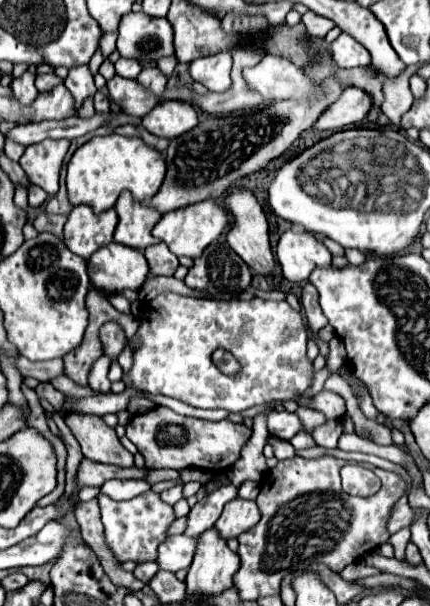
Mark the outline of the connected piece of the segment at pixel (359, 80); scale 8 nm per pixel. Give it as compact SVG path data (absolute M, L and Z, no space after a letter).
M363 67L357 69L339 69L335 75L339 75L339 79L347 81L353 87L361 87L363 91L367 91L373 97L373 105L379 107L383 103L383 91L381 91L381 81L377 77L373 77L371 73L367 73Z

